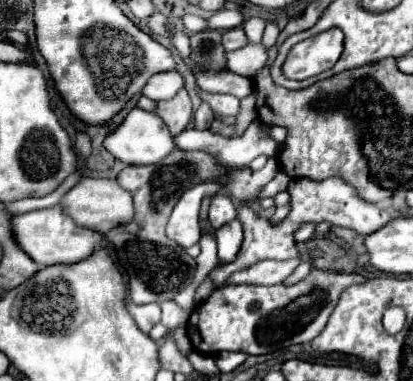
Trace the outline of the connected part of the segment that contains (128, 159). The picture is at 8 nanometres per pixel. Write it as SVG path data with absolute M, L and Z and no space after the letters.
M133 107L127 113L127 117L121 121L121 125L115 127L105 137L103 147L115 159L119 159L119 161L123 161L127 165L151 165L151 163L161 161L163 157L167 157L173 151L173 137L169 133L169 129L165 129L165 123L161 121L161 117L157 117L157 113Z

